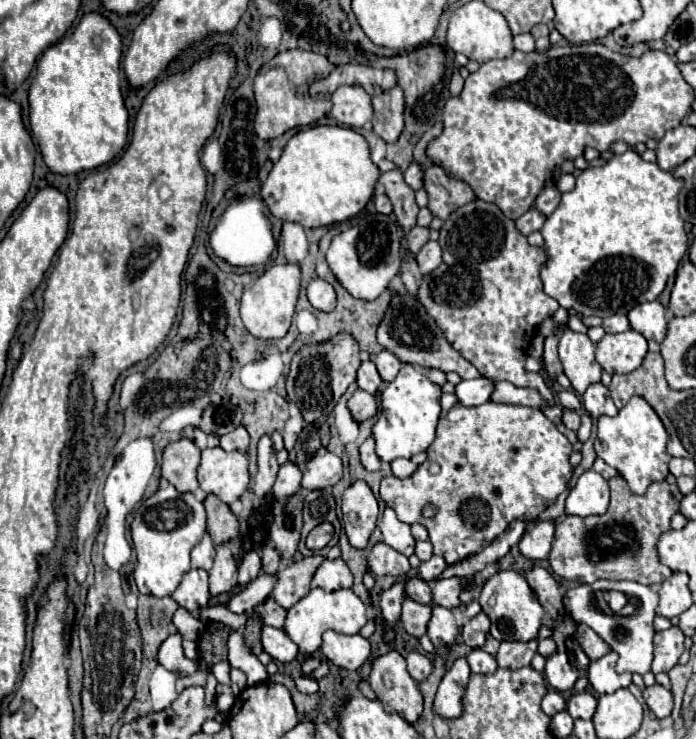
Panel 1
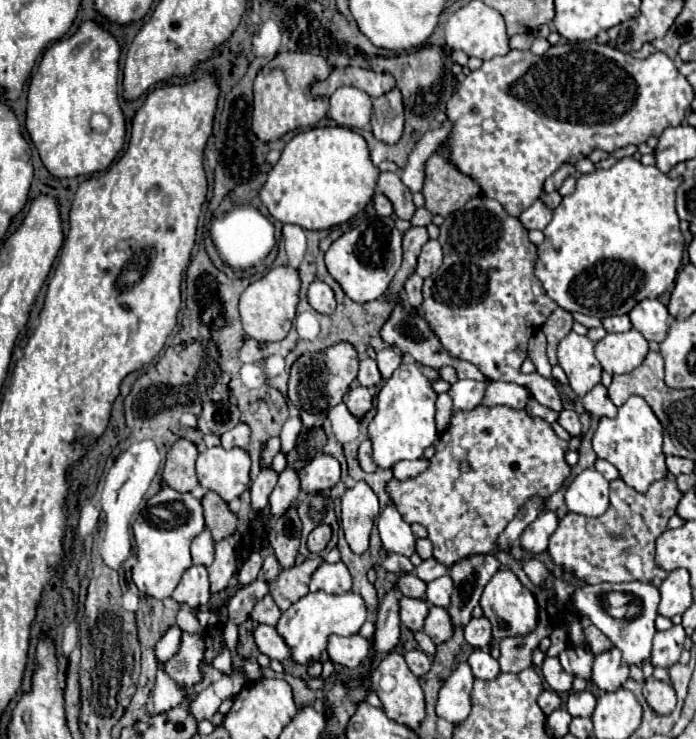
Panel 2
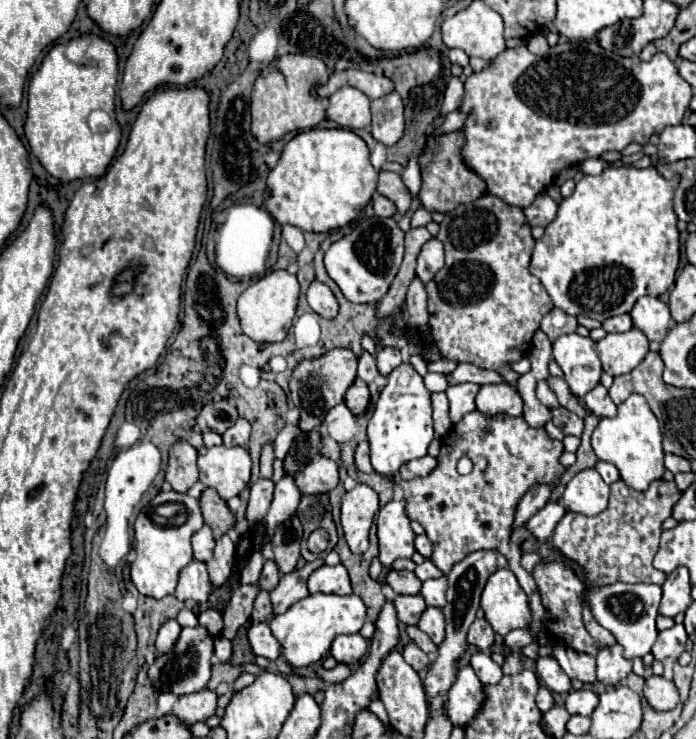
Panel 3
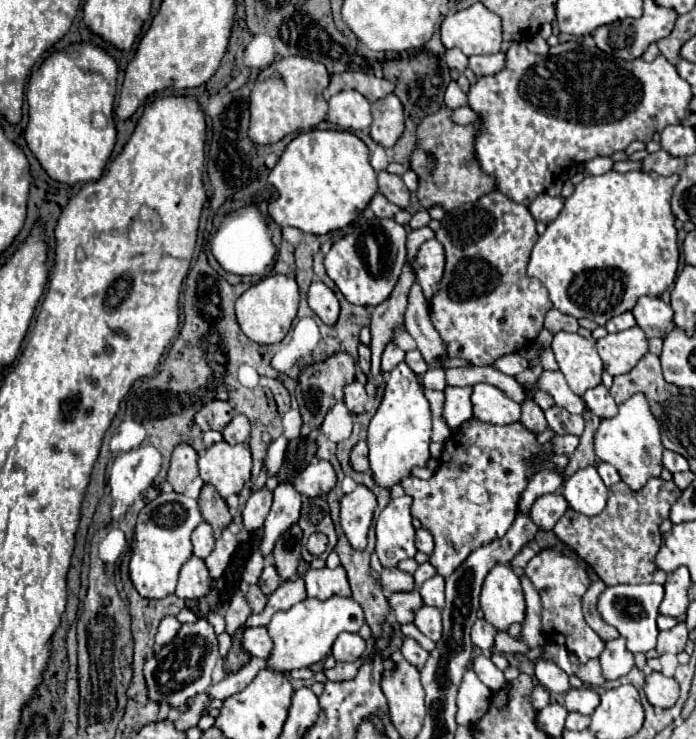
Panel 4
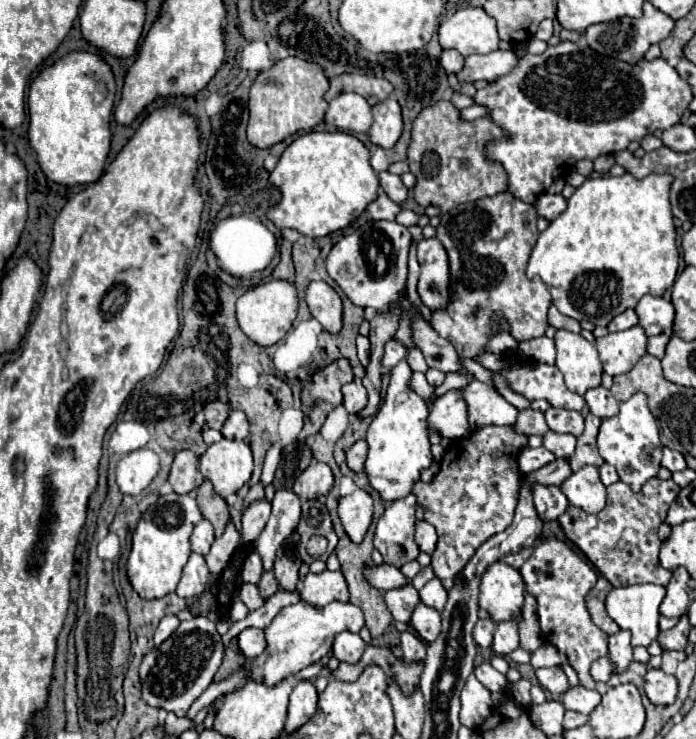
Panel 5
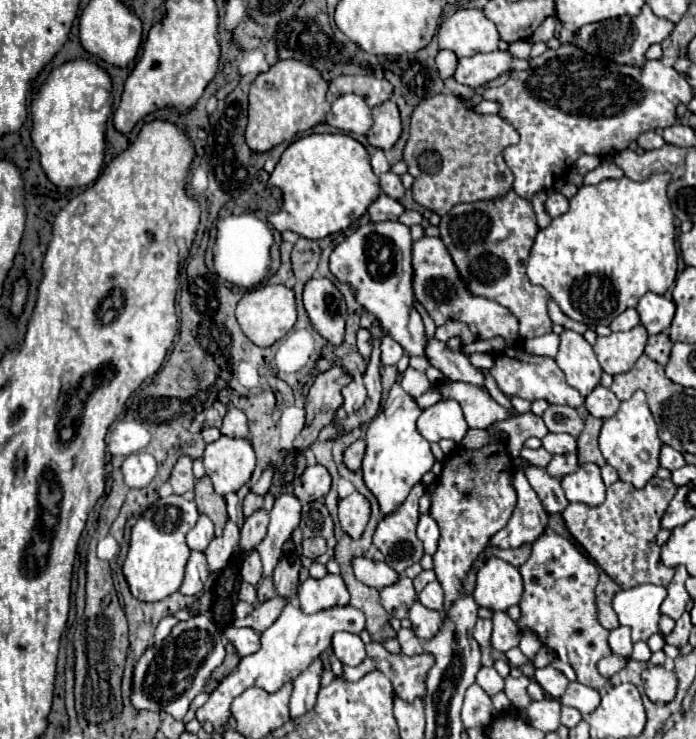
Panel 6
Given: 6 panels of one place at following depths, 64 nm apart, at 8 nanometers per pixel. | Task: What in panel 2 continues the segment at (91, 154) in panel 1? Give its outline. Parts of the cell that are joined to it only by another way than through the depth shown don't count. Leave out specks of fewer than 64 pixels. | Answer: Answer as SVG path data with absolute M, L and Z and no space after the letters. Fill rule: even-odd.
M94 20L82 22L70 38L58 40L44 52L28 88L26 130L30 132L30 138L38 148L40 160L52 176L74 178L82 174L100 172L108 168L116 154L122 150L126 138L126 120L118 102L118 58L120 46L116 38ZM99 114L110 120L110 128L105 132L95 131L91 126L92 117Z

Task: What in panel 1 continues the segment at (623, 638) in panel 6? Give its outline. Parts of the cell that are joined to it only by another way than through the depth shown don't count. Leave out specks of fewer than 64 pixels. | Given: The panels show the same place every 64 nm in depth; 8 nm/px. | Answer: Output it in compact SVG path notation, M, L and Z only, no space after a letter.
M610 652L588 666L588 680L598 694L610 694L632 684L632 674L616 672L616 660L616 652Z

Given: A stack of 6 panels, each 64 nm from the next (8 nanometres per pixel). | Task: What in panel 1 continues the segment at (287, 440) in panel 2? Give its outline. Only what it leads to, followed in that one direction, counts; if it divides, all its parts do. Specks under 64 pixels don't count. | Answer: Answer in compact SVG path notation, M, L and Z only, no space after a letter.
M298 414L298 416L292 416L292 418L286 422L286 426L284 426L284 430L282 430L286 448L294 448L294 442L296 442L296 438L300 436L302 428L304 428L304 418L302 418L300 414Z

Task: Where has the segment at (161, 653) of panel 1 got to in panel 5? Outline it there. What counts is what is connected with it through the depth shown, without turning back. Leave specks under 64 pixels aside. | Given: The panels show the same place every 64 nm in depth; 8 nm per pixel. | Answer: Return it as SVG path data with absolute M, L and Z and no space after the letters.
M174 614L164 616L164 618L160 620L160 624L158 624L158 628L156 628L156 634L154 634L156 646L160 646L166 638L170 638L170 636L174 634L174 630L178 628L178 624L180 624L180 620L178 620Z

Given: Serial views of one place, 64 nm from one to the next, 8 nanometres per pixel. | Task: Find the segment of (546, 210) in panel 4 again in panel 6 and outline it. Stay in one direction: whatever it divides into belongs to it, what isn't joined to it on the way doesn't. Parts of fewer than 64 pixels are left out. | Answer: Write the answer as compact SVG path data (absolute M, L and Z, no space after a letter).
M560 192L548 194L548 198L544 202L544 208L546 208L550 218L556 218L556 216L560 216L560 214L564 214L568 210L568 198L564 198Z

